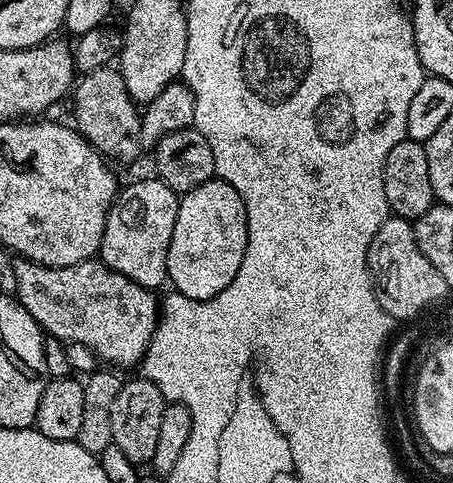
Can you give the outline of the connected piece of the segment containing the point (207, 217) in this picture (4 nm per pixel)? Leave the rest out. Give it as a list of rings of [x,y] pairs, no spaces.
[[[212,177],[205,183],[198,184],[193,190],[184,192],[180,198],[178,220],[174,220],[174,236],[170,236],[170,248],[168,249],[168,282],[171,285],[176,285],[173,286],[175,293],[190,296],[190,300],[210,300],[214,296],[218,296],[218,292],[222,292],[222,288],[226,288],[226,284],[230,284],[230,280],[234,280],[234,276],[238,276],[238,268],[246,256],[247,243],[248,217],[246,216],[246,204],[242,200],[242,196],[238,196],[238,192],[234,192],[234,188],[230,184],[226,184],[218,177]]]

